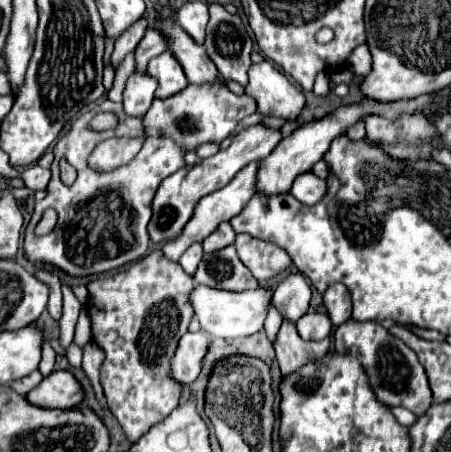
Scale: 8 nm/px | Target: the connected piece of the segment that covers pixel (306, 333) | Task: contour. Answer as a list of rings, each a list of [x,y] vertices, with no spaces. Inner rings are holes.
[[[309,311],[297,321],[297,331],[303,335],[303,339],[323,339],[331,335],[331,317],[327,313]]]

